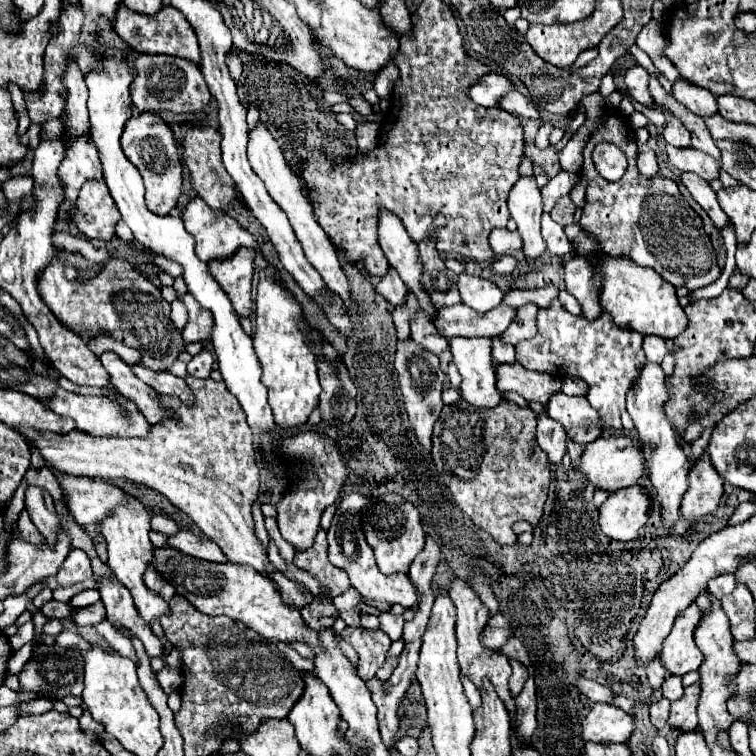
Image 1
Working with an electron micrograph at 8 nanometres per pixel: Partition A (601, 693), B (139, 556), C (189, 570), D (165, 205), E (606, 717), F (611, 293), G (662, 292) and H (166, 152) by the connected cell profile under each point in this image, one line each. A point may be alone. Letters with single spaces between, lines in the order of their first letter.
A
B
C
D H
E
F G

